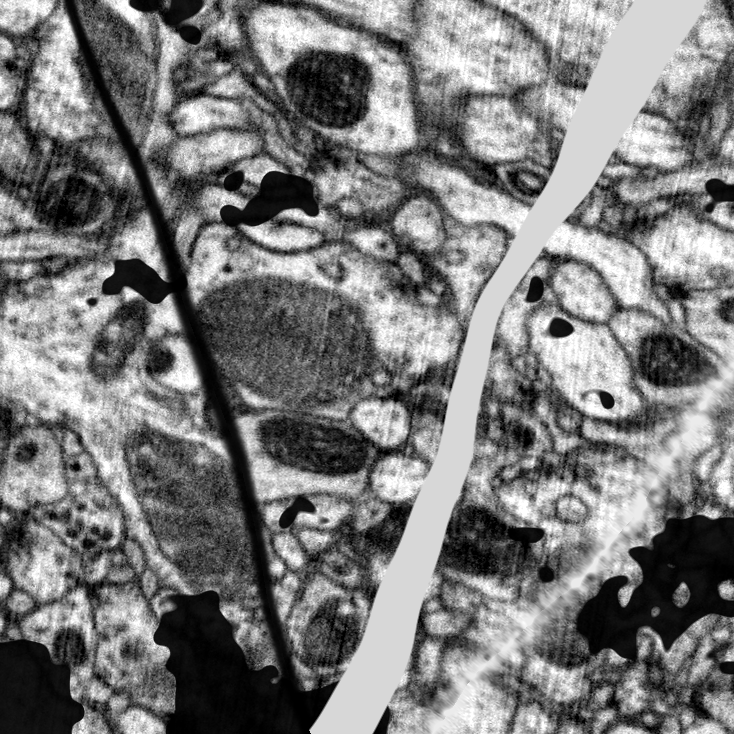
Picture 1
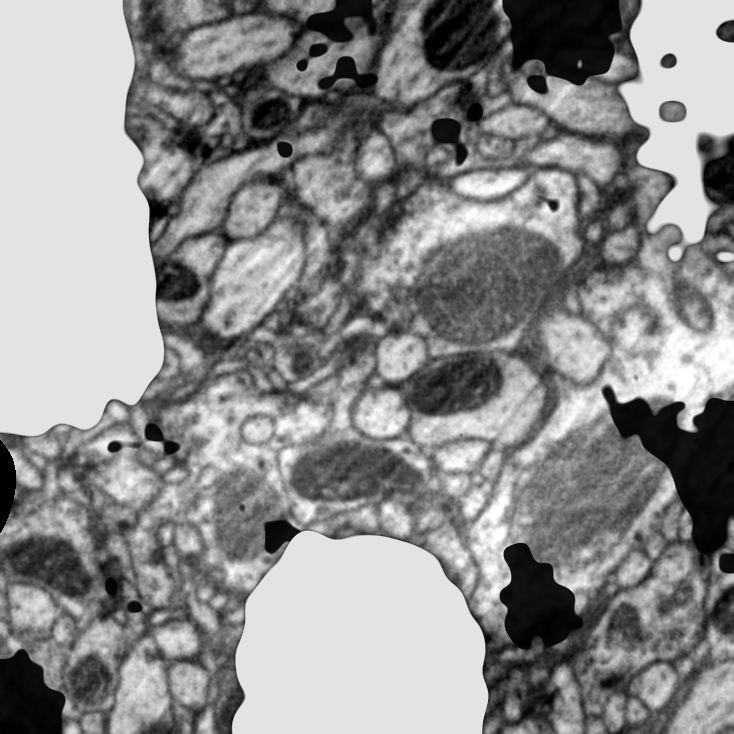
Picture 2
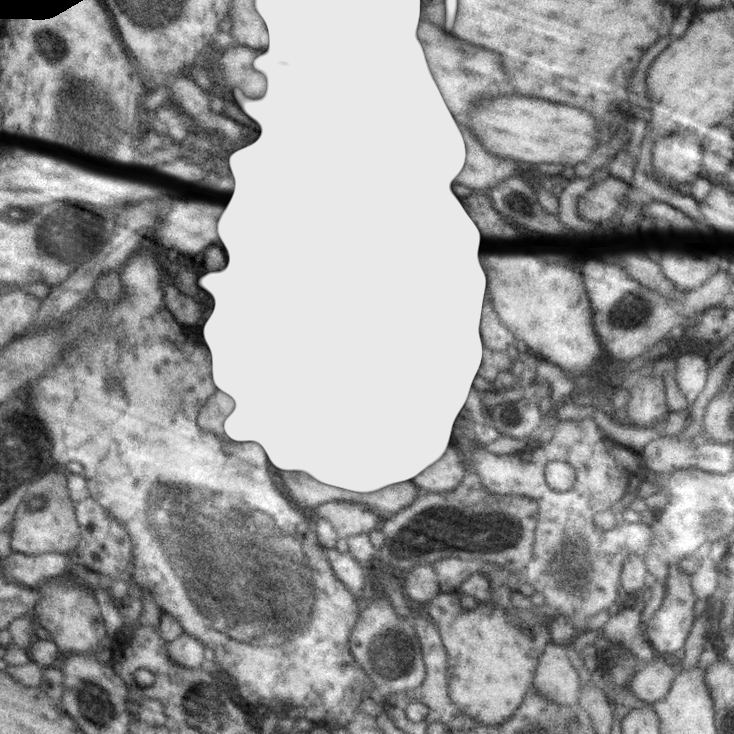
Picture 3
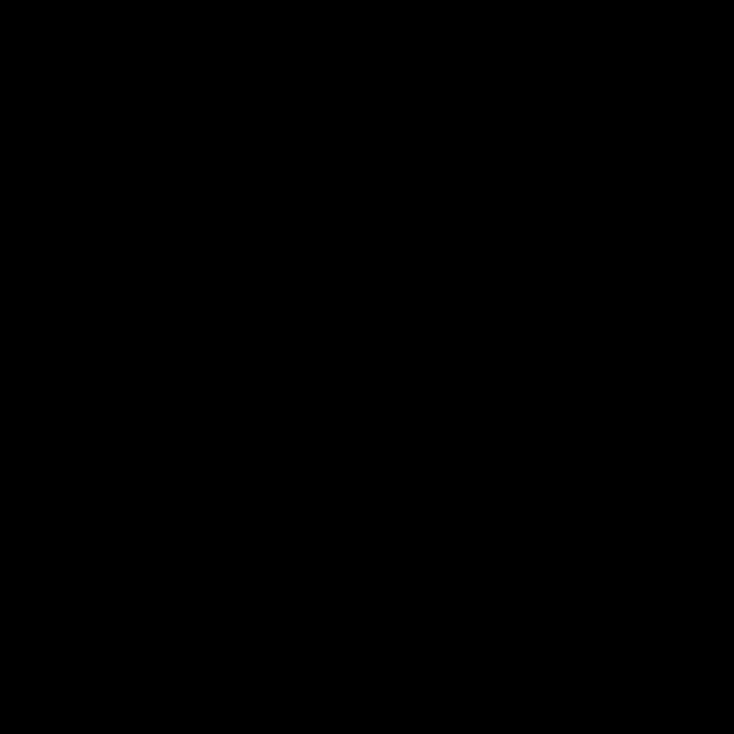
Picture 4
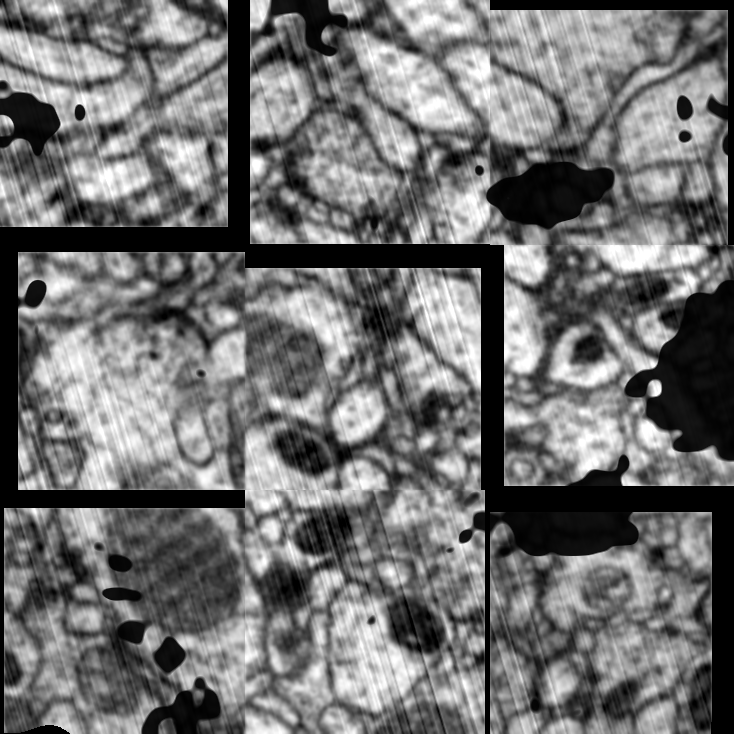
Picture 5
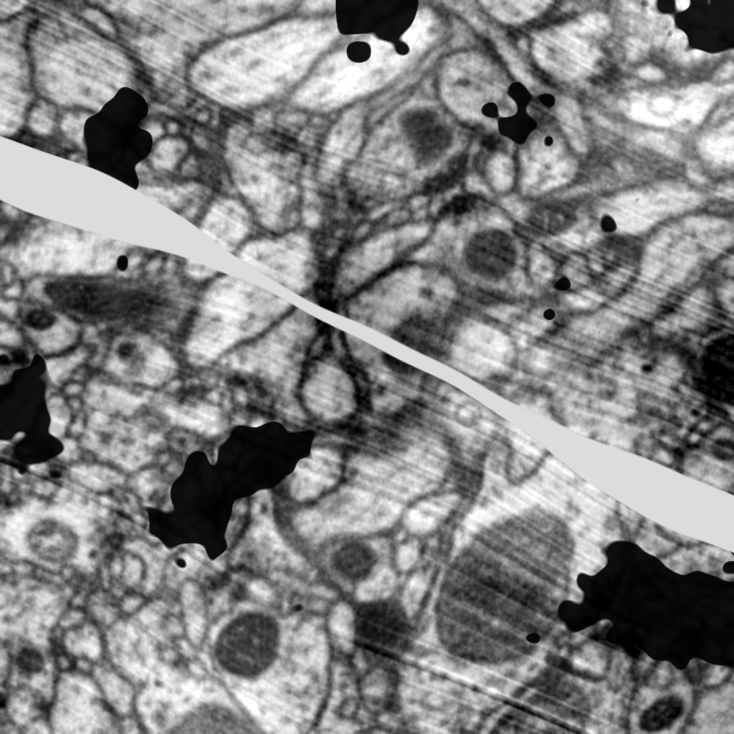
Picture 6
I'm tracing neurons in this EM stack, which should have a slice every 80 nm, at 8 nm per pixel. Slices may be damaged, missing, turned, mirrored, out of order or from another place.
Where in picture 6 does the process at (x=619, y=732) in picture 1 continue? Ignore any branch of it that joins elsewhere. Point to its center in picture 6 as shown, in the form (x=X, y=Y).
(x=118, y=693)

